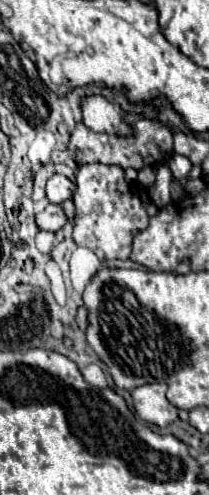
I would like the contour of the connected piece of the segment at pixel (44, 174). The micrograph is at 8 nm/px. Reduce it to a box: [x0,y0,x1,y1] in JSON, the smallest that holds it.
[32,163,54,203]

